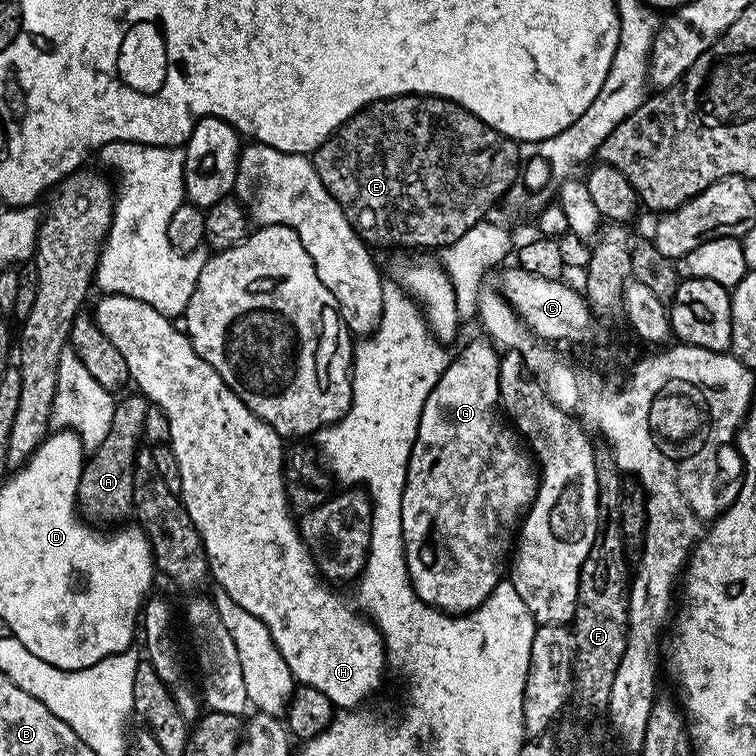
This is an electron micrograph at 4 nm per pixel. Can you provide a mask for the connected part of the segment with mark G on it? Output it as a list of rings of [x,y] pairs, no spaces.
[[[479,338],[472,340],[457,356],[449,359],[446,370],[440,373],[434,390],[430,390],[430,398],[426,398],[426,406],[422,406],[422,418],[418,422],[418,434],[414,438],[414,446],[408,463],[406,486],[402,494],[402,538],[404,539],[404,557],[410,574],[410,582],[414,586],[416,596],[432,608],[439,608],[441,612],[449,614],[463,614],[472,612],[498,586],[502,579],[500,567],[505,567],[510,553],[514,548],[514,541],[518,536],[518,529],[532,504],[536,500],[536,492],[540,489],[540,474],[537,461],[526,447],[515,427],[502,415],[498,407],[500,402],[500,361],[501,353],[491,340]]]

